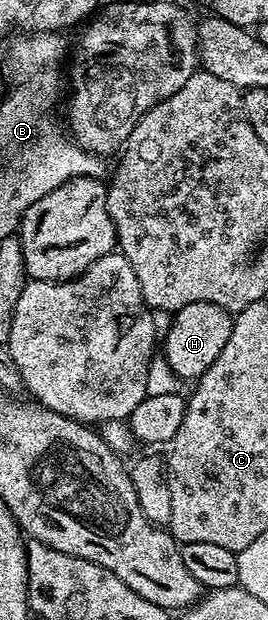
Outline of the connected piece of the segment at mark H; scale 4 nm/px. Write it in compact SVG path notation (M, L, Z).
M191 302L191 306L172 313L169 328L163 333L163 355L171 370L175 370L178 381L195 382L219 358L223 346L227 346L227 338L231 338L233 318L234 313L211 302Z

